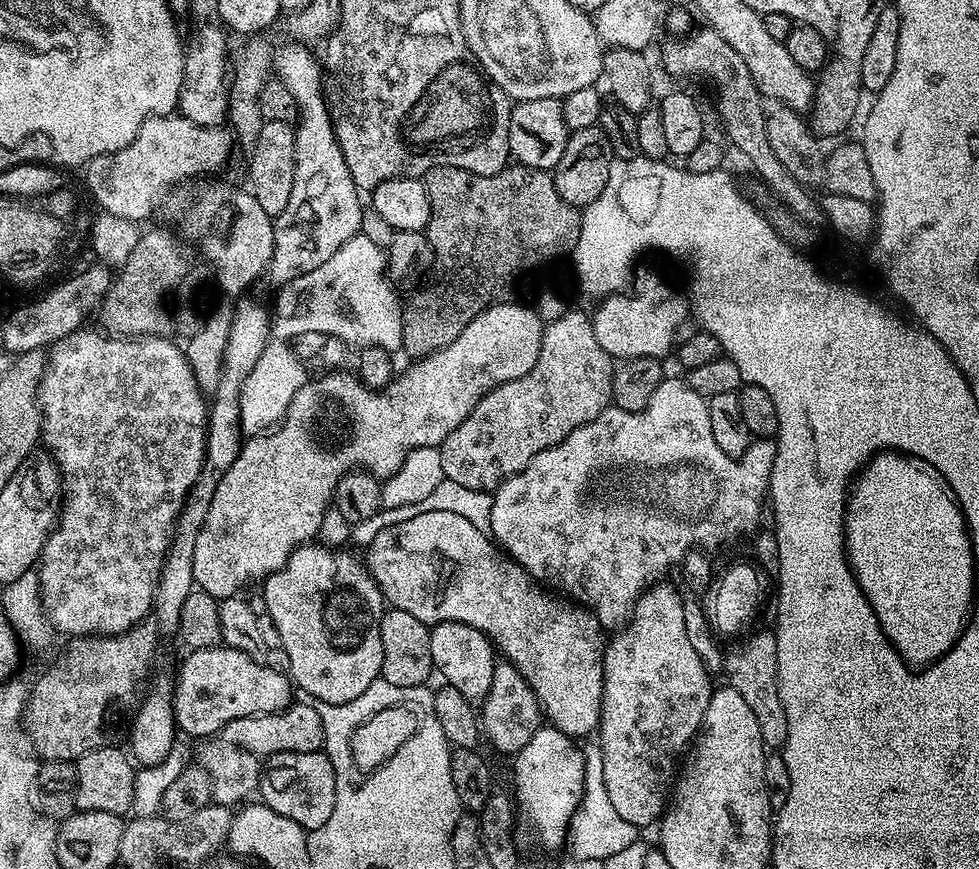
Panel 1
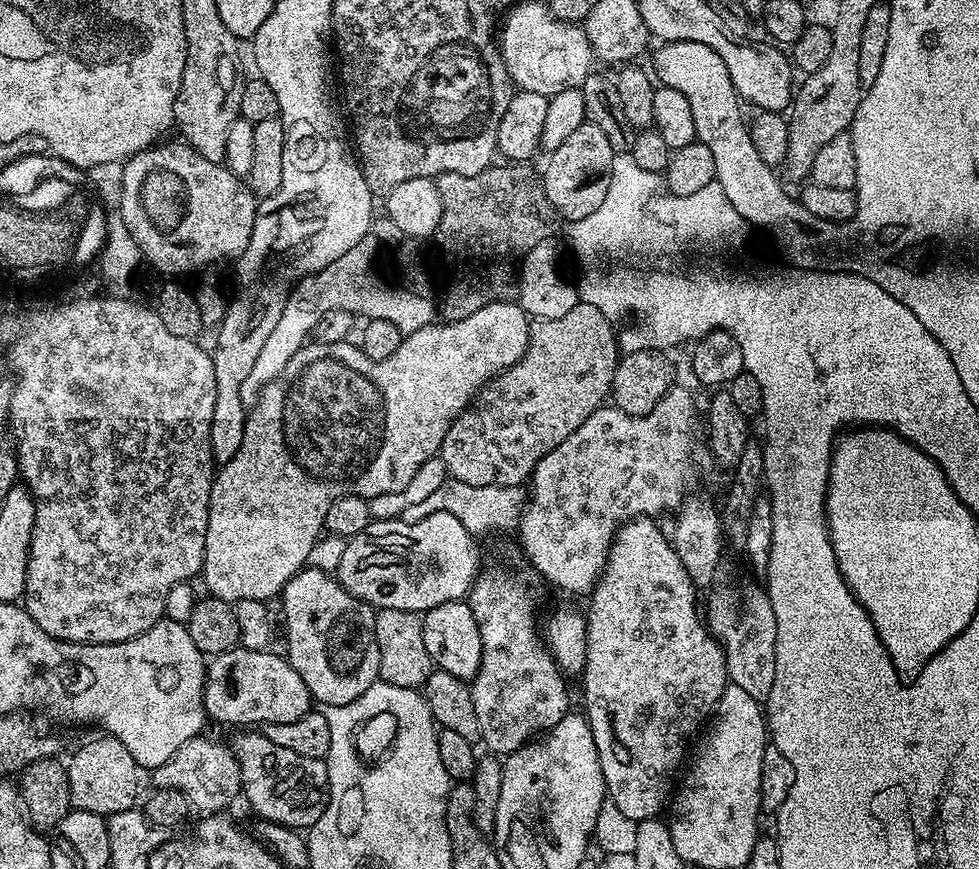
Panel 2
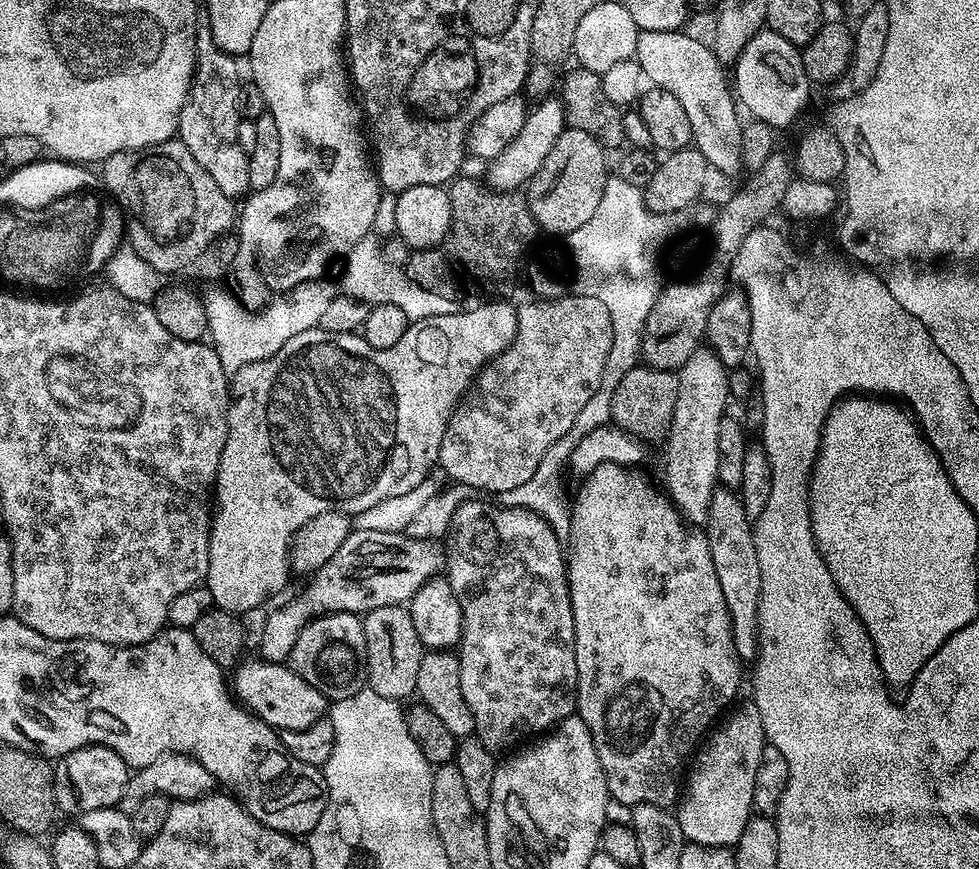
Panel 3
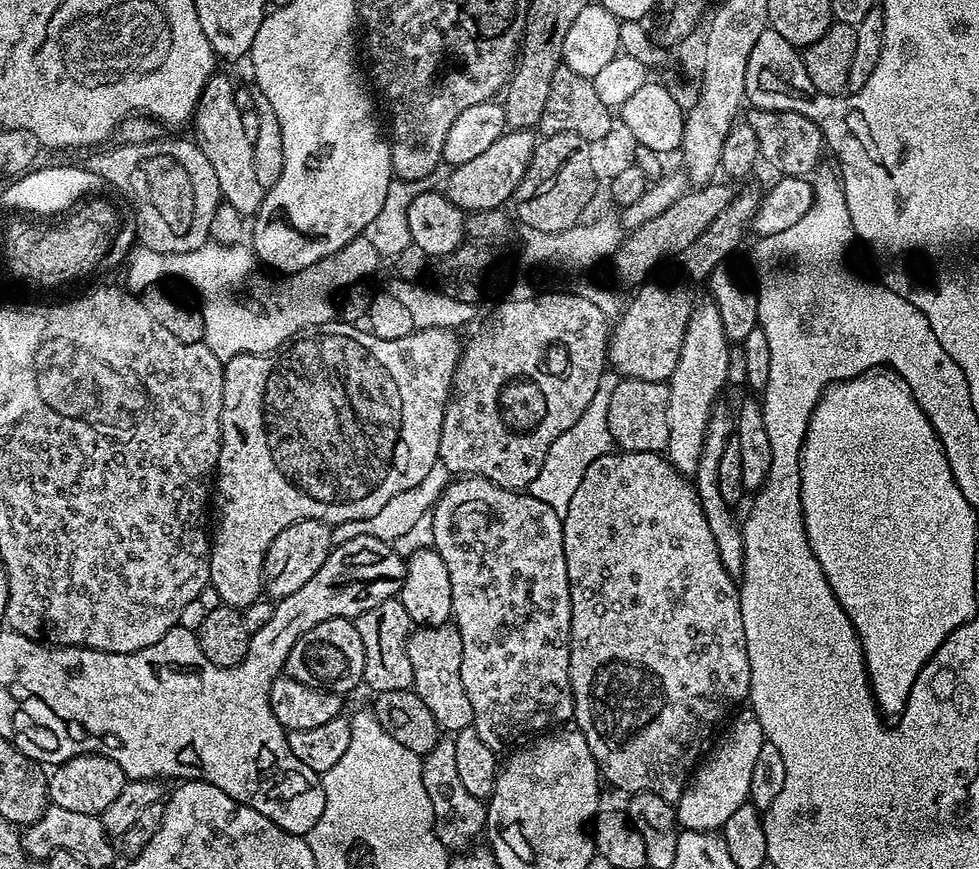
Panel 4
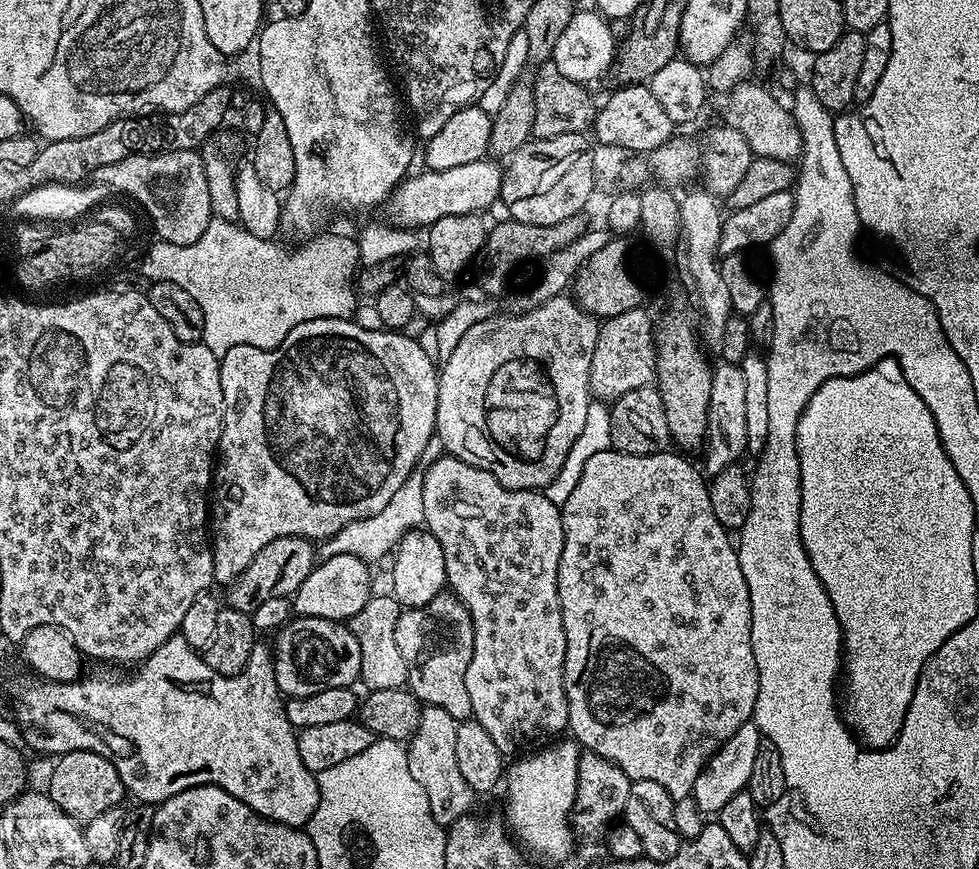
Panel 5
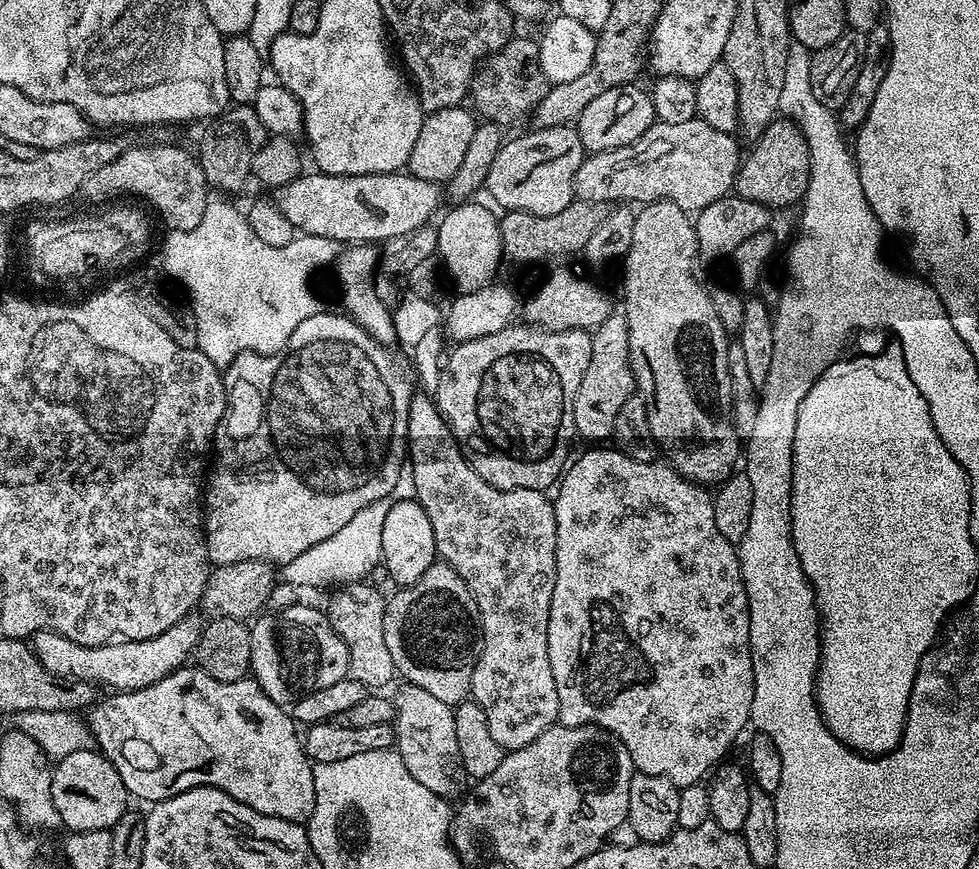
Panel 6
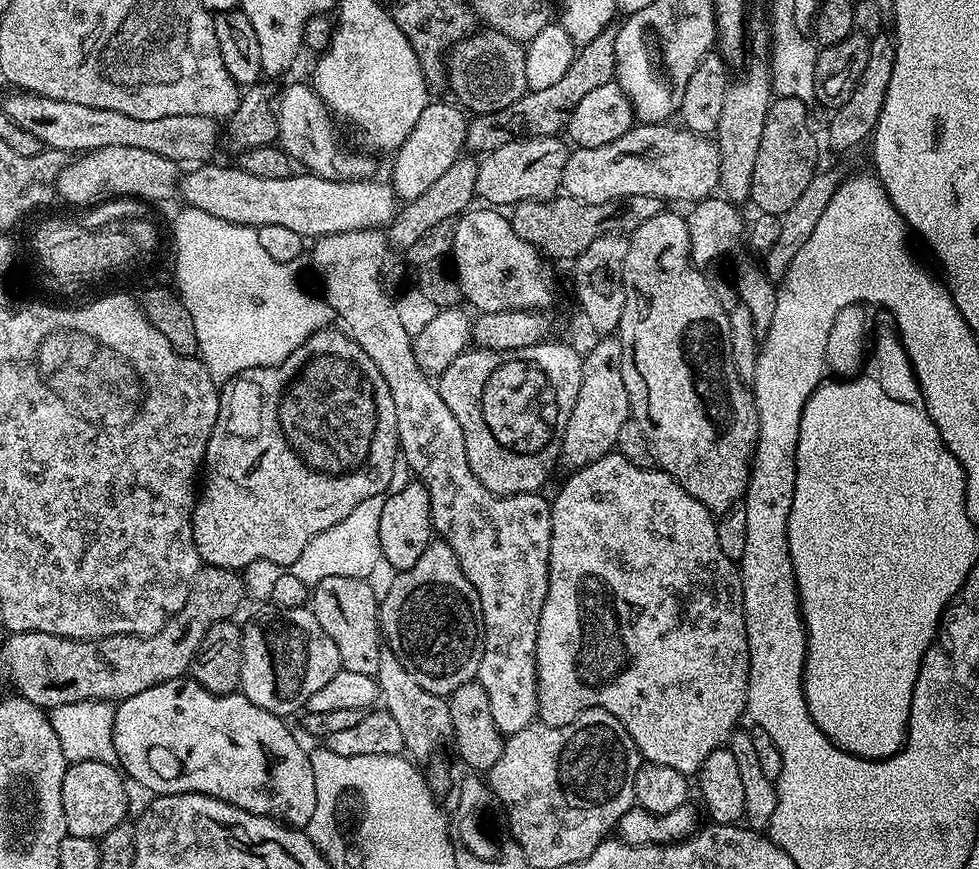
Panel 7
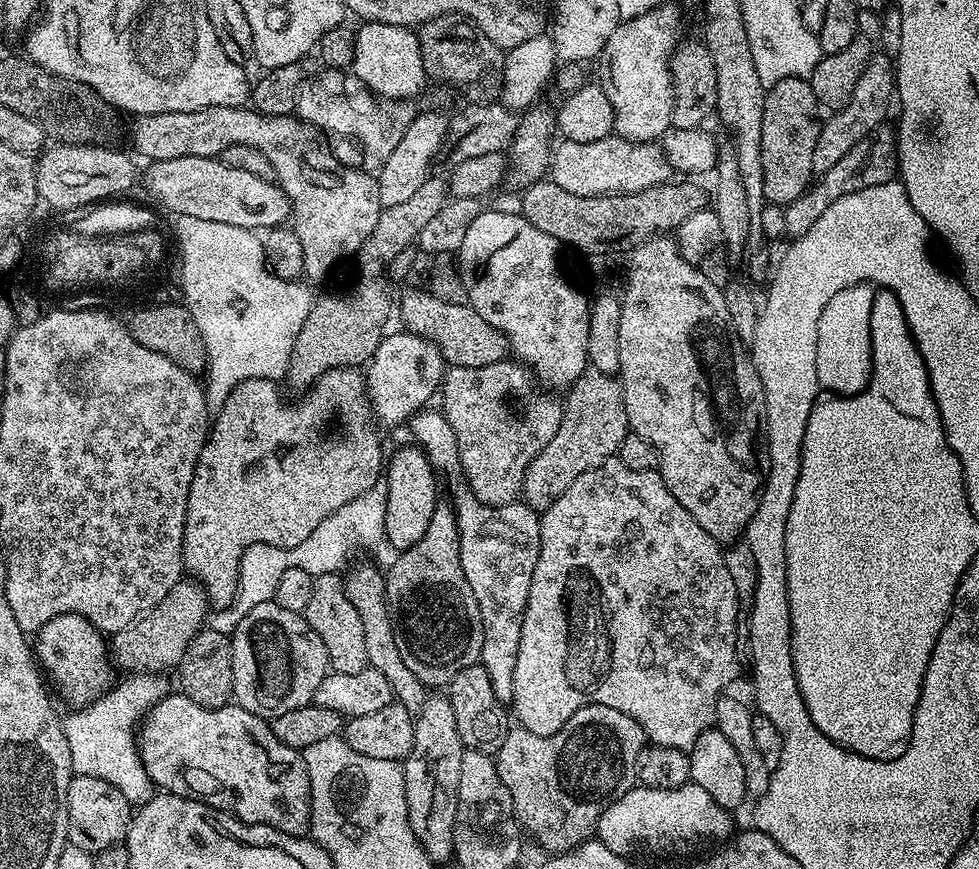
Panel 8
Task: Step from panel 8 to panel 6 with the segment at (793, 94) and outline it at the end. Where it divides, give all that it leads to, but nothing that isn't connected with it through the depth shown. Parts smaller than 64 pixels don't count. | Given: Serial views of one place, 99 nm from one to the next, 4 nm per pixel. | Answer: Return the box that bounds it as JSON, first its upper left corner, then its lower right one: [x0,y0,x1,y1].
[735,118,809,210]

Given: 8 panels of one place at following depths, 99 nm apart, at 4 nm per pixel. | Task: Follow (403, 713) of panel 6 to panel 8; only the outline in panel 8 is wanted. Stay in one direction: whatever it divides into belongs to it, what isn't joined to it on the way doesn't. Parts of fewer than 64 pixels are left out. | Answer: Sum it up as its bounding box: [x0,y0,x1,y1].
[344,564,426,714]

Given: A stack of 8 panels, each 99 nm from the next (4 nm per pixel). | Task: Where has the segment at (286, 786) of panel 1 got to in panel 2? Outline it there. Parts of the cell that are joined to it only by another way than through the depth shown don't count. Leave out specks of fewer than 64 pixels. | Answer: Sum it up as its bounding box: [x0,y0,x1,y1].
[231,730,328,830]

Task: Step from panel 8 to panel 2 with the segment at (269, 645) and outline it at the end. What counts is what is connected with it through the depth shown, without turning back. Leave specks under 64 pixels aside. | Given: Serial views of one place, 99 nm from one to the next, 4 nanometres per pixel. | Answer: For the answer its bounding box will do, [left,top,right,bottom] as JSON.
[282,566,380,706]

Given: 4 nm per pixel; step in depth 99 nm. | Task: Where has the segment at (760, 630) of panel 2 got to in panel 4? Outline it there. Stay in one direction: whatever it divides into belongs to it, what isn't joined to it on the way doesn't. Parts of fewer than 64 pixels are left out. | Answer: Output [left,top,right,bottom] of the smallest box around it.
[694,411,744,578]

